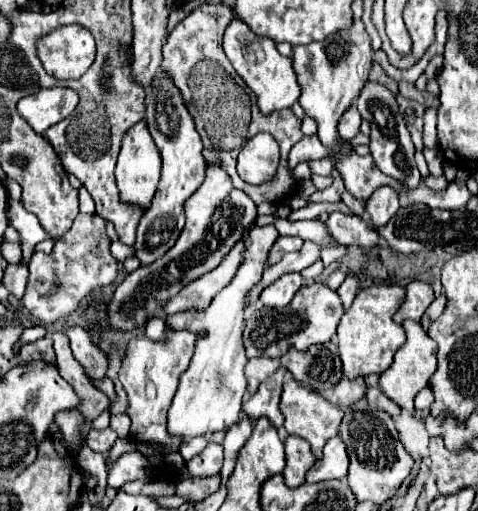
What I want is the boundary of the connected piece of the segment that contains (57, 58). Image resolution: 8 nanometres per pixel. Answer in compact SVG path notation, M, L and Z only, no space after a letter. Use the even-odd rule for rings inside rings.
M62 26L38 42L38 58L50 76L76 80L94 62L94 38L82 26Z

